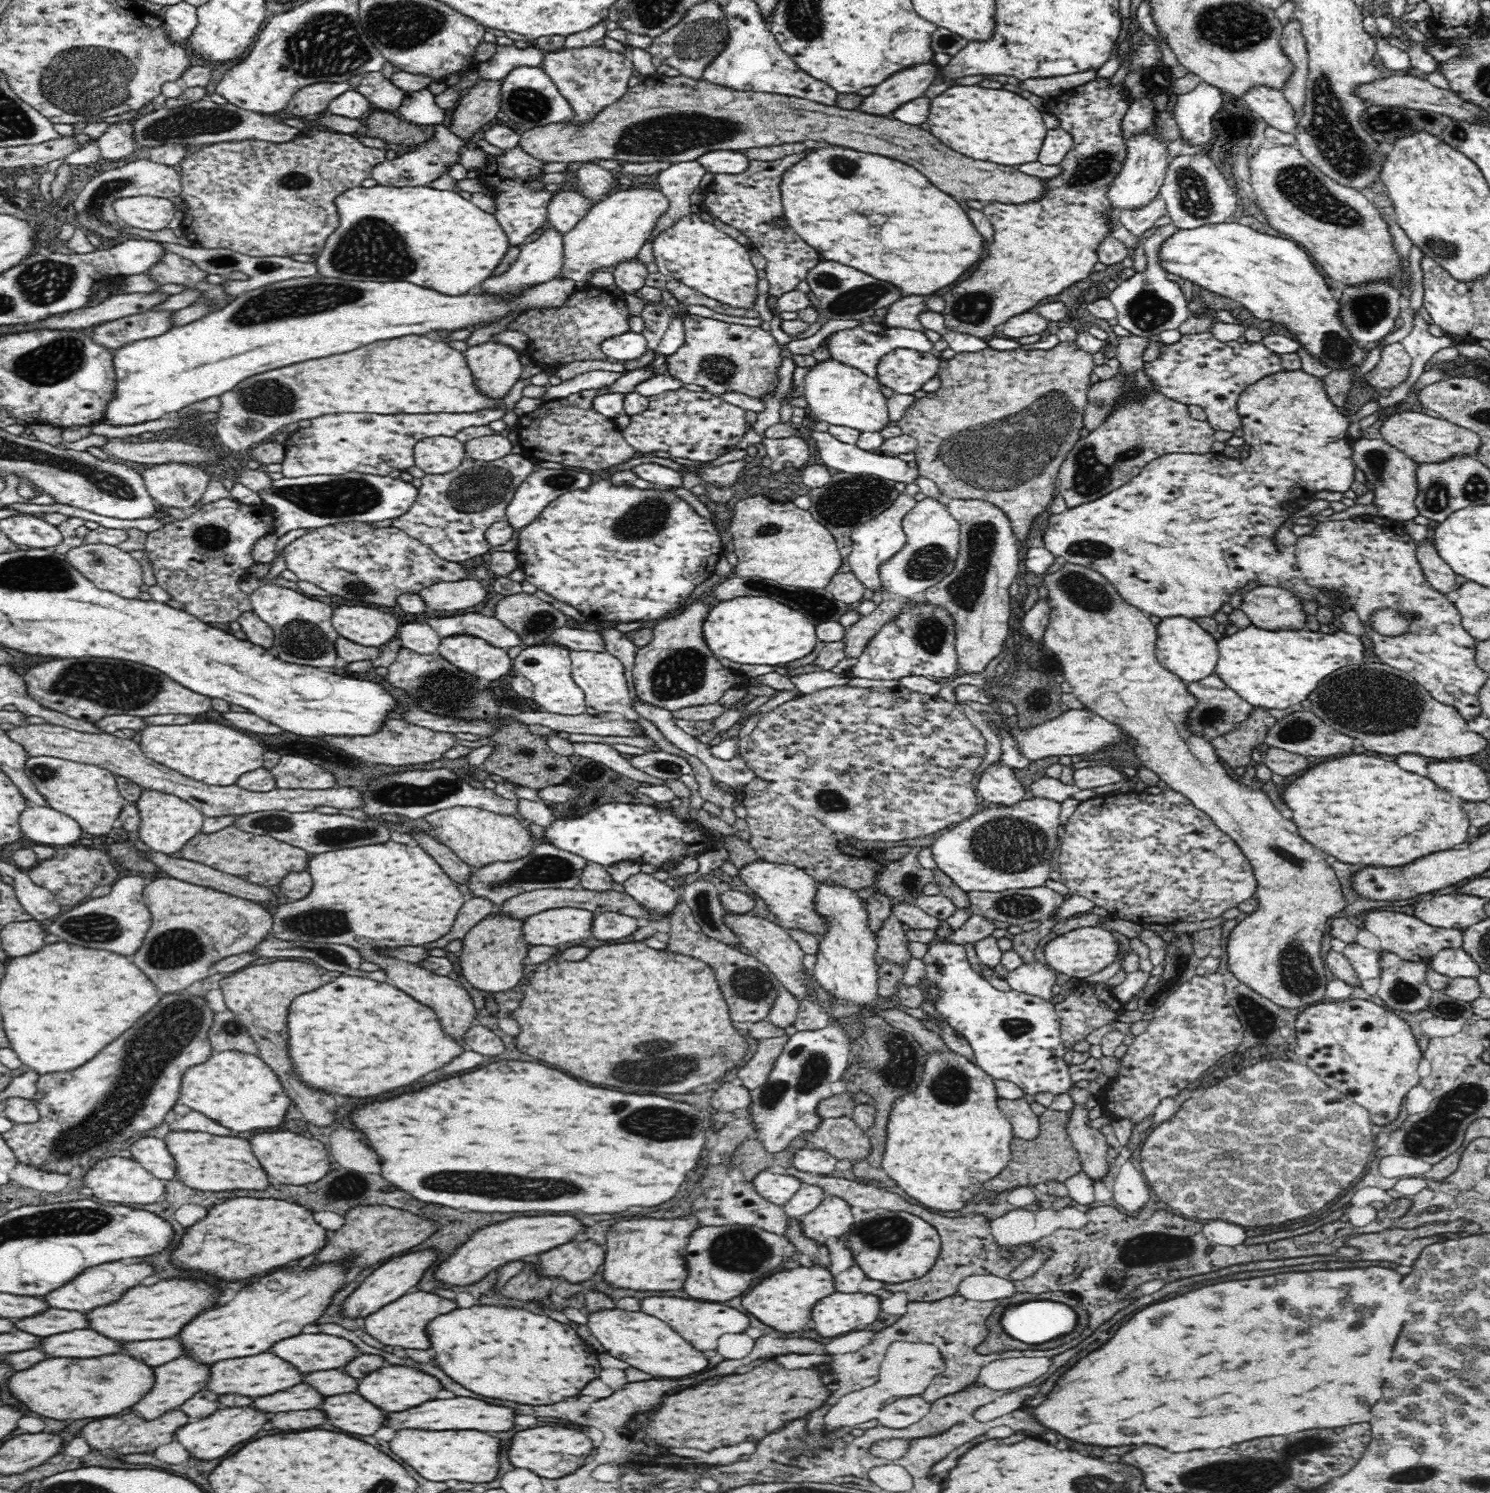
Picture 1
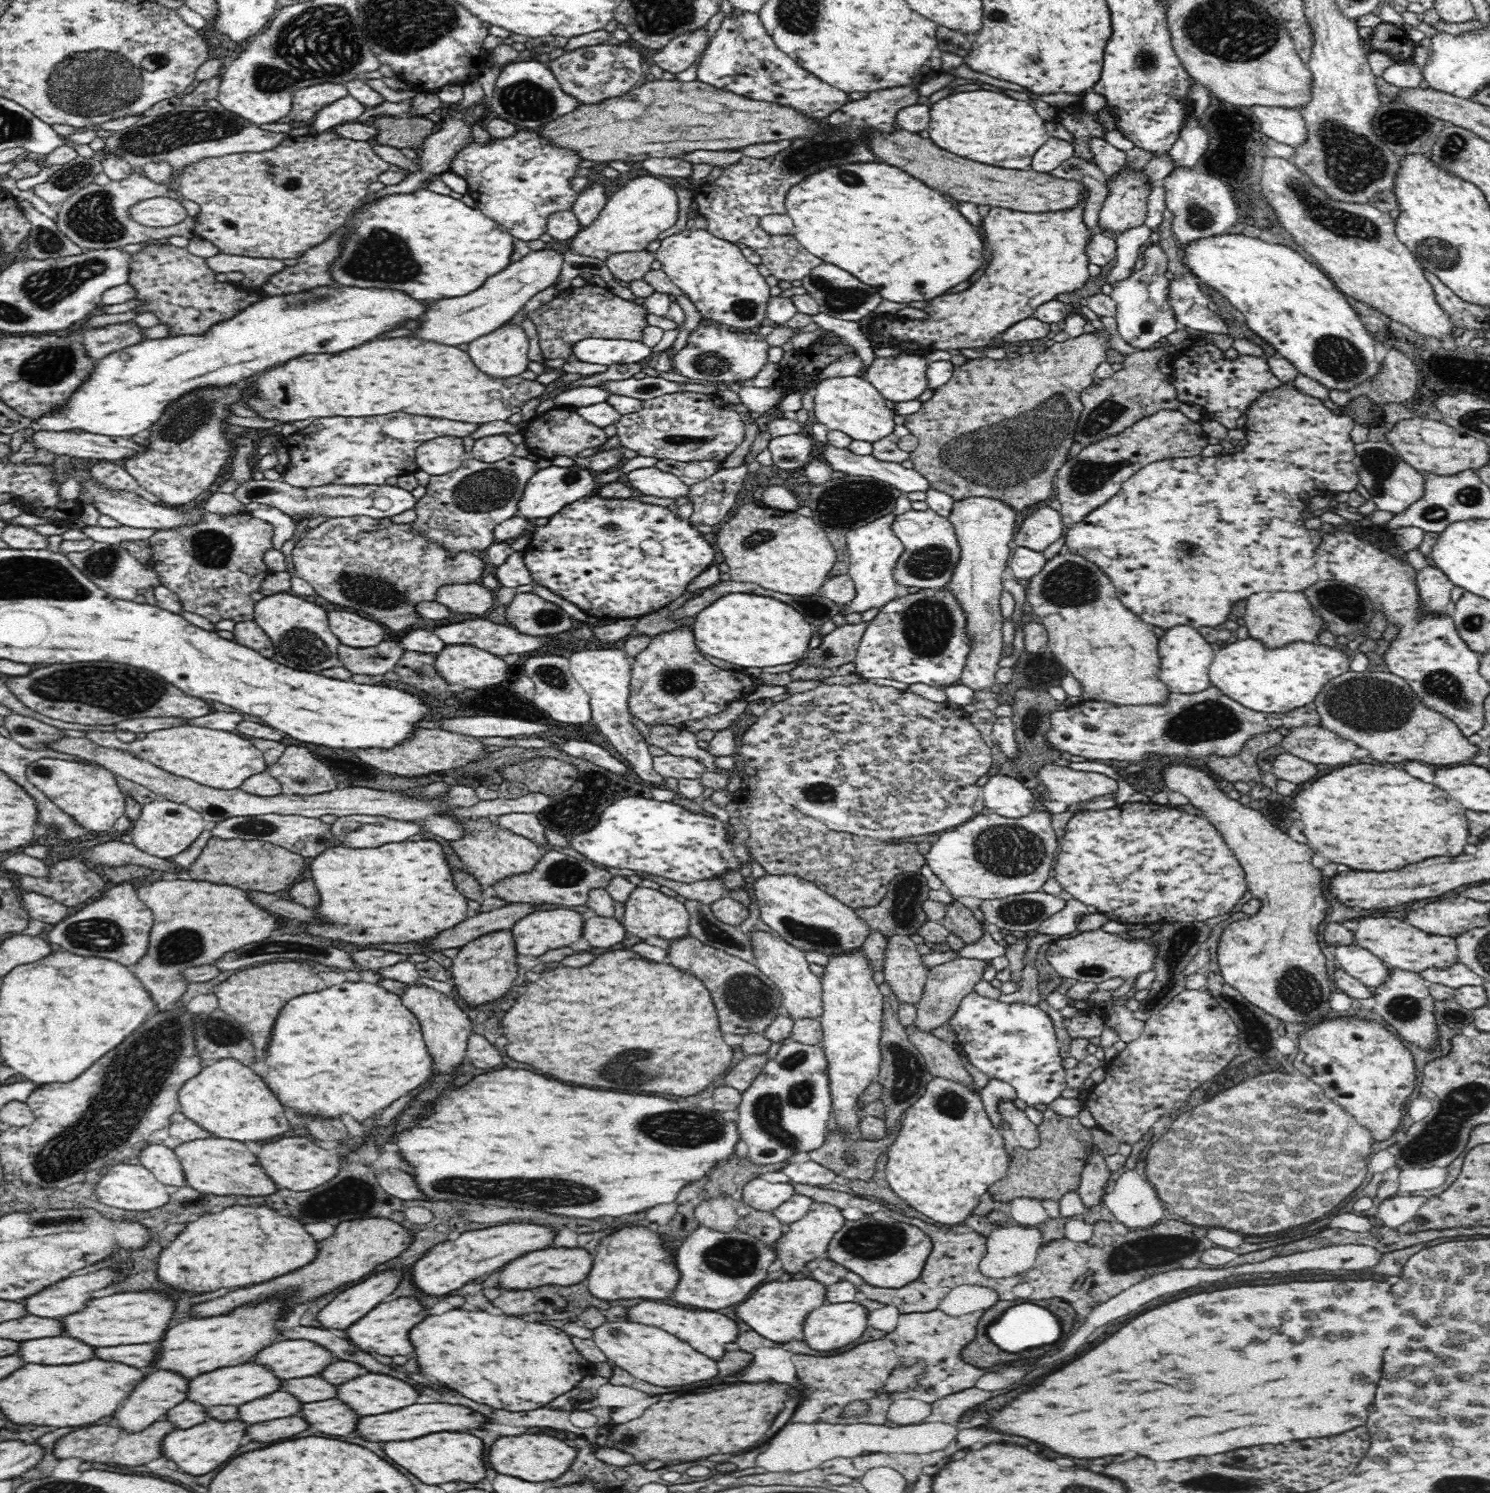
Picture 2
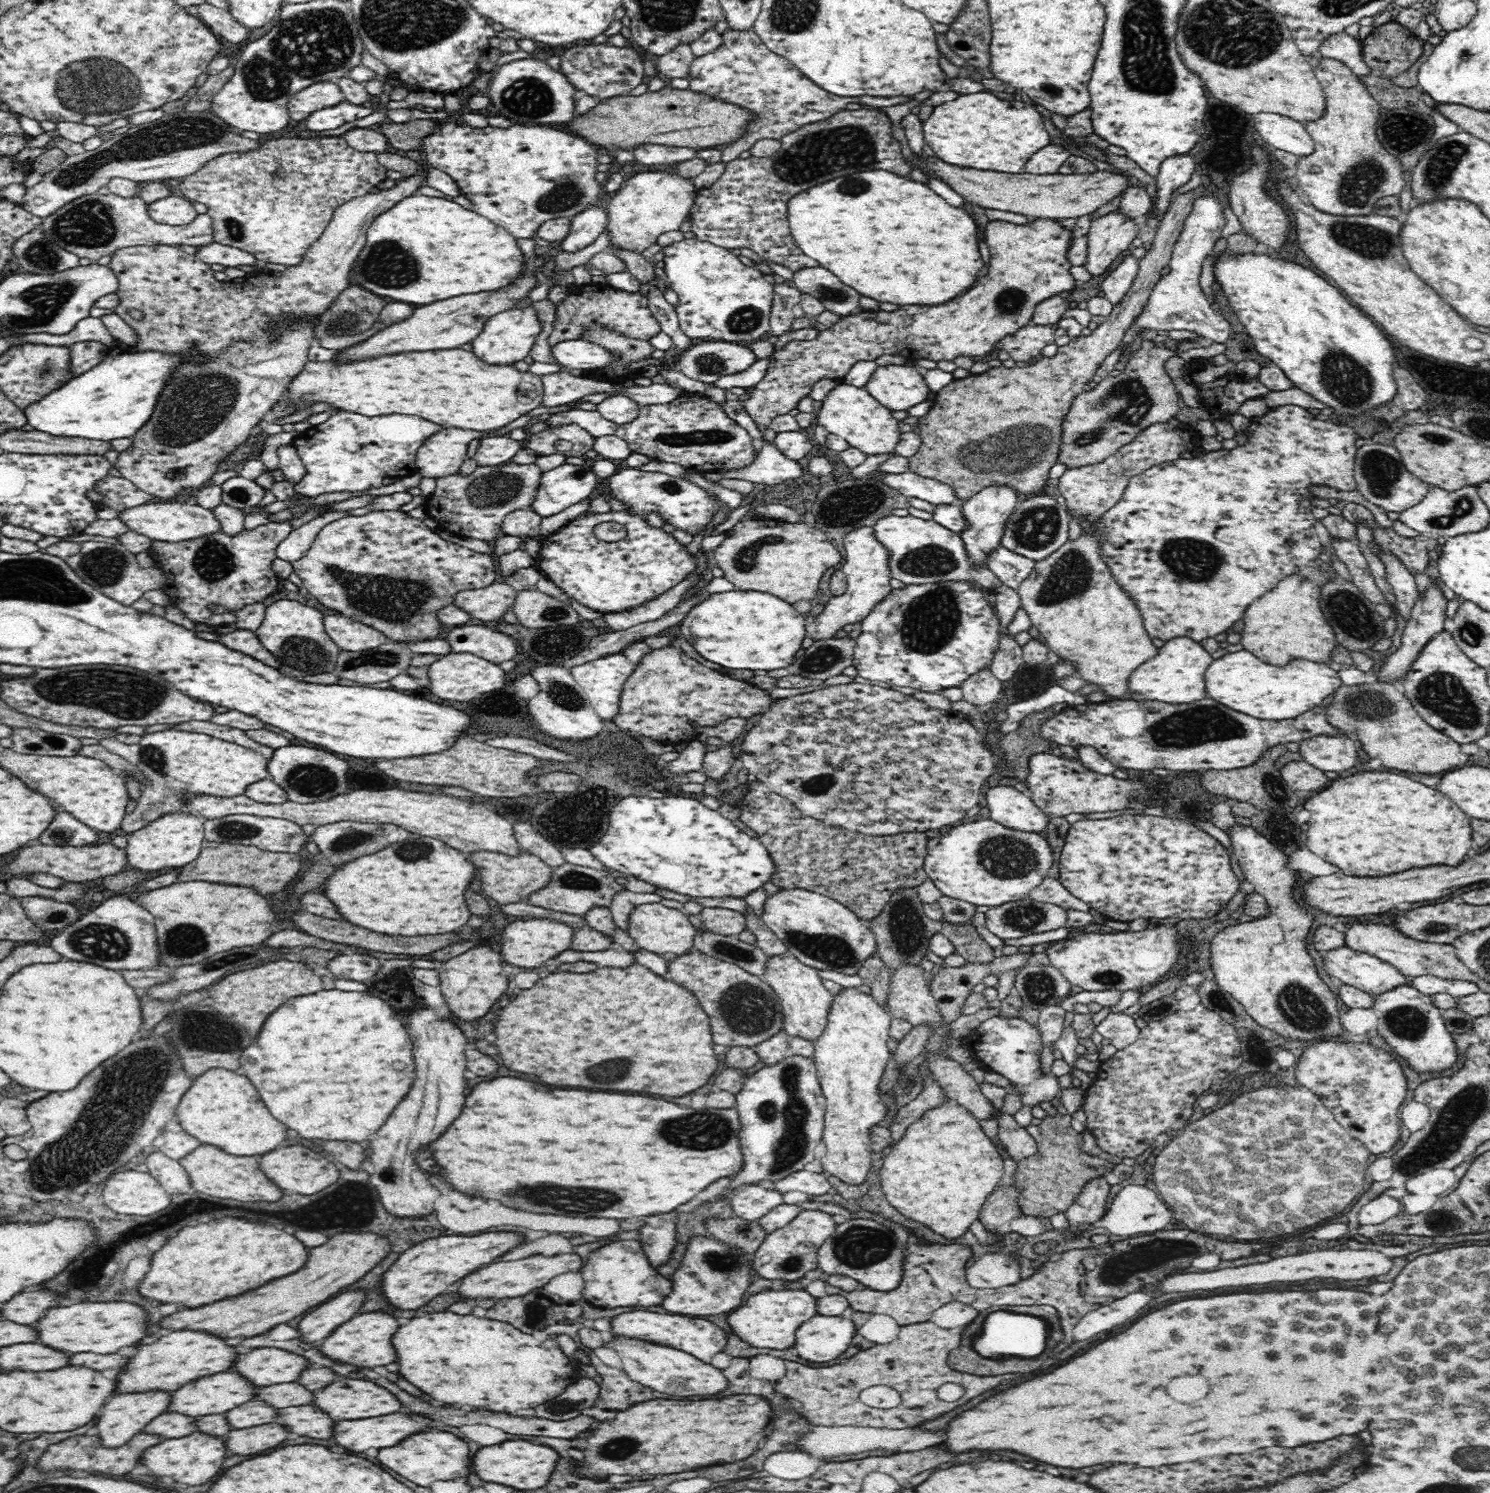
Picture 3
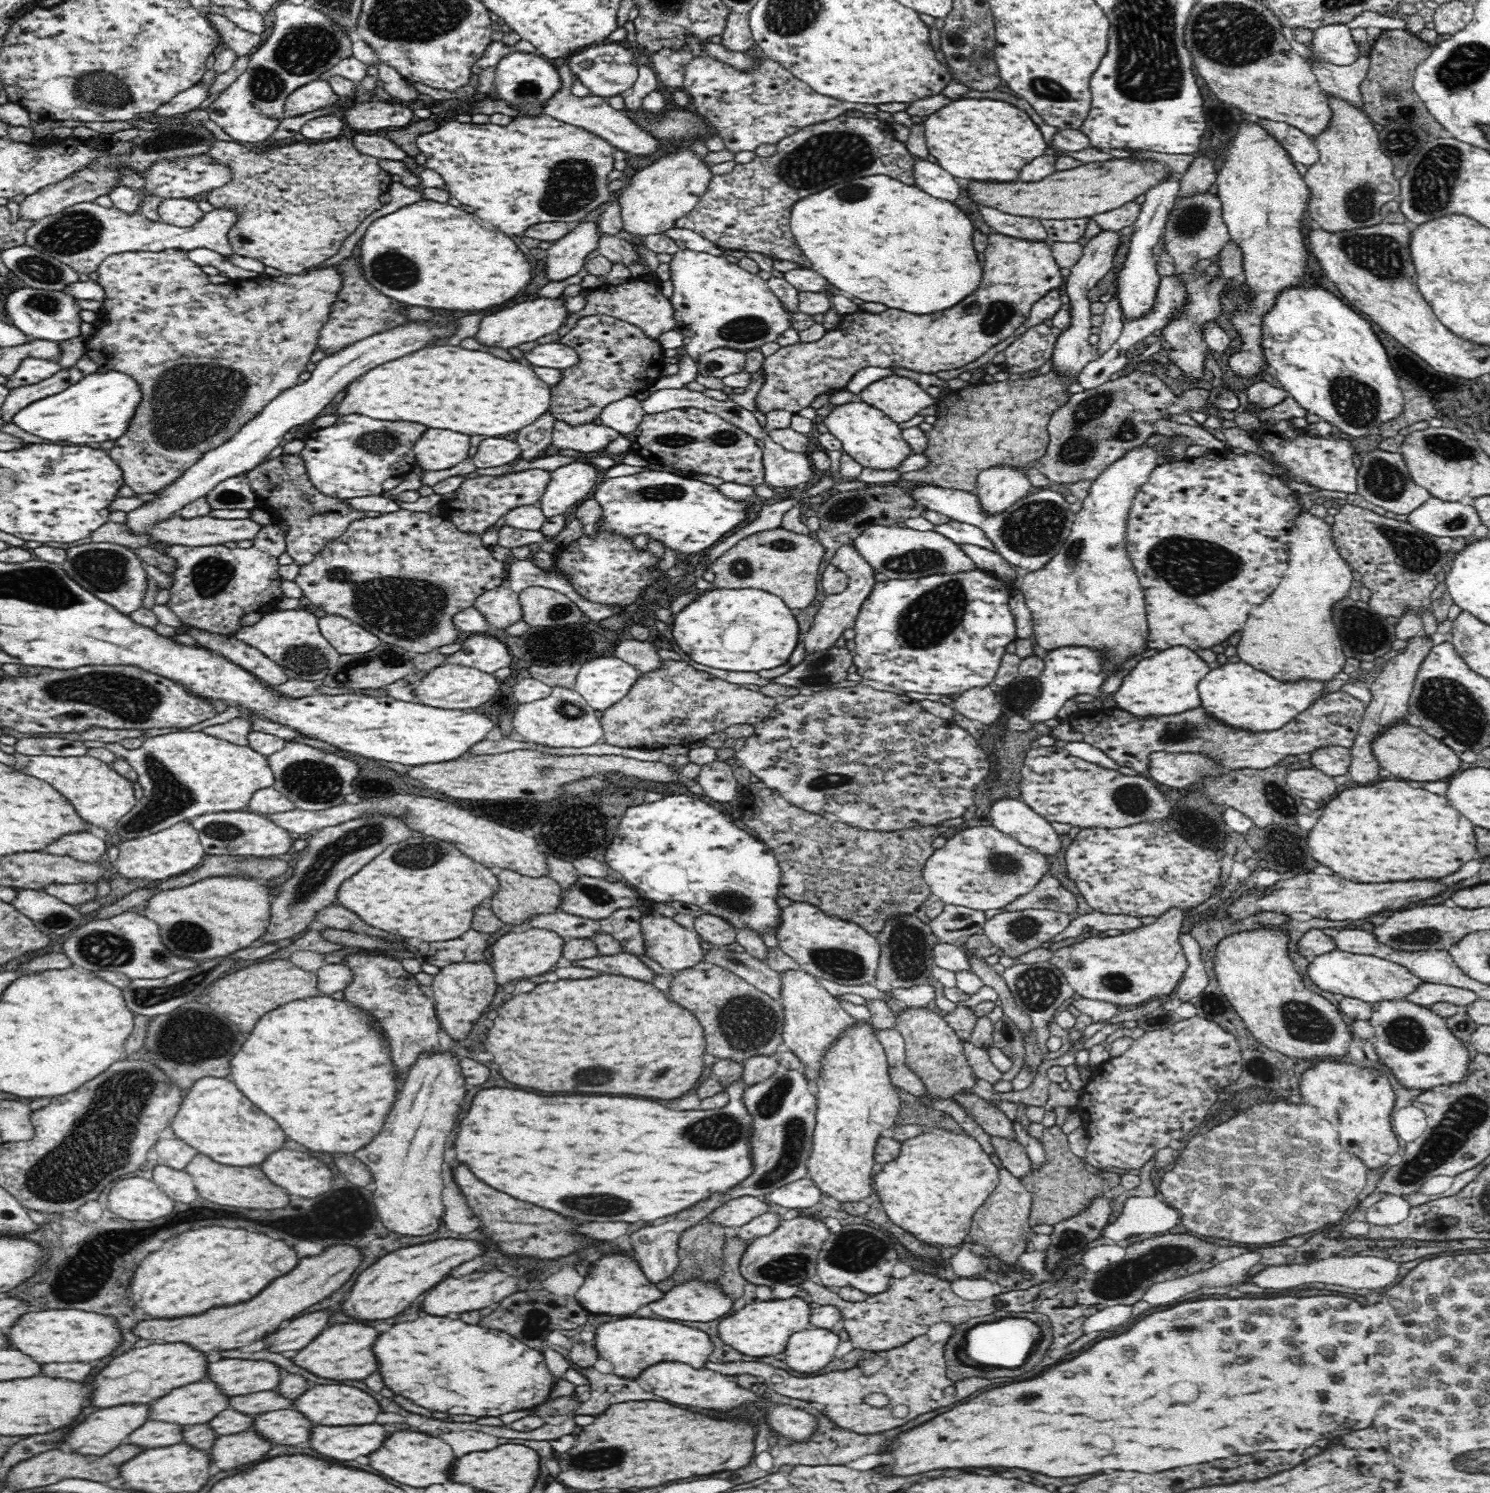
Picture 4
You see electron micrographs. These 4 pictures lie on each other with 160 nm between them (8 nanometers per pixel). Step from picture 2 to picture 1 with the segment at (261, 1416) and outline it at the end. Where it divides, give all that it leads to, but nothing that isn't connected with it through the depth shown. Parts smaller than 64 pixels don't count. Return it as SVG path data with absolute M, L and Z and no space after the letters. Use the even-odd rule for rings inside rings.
M306 1382L286 1390L263 1397L256 1397L251 1406L260 1411L286 1412L286 1410L306 1410L318 1408L326 1396L320 1396L313 1386L306 1386Z

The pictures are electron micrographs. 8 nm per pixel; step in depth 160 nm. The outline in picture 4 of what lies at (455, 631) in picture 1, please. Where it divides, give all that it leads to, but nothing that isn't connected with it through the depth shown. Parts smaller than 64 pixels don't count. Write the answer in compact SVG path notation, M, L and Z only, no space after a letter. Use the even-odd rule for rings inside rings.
M486 634L467 637L461 642L460 650L445 655L445 664L471 666L482 672L494 674L500 668L509 666L511 656L505 643Z

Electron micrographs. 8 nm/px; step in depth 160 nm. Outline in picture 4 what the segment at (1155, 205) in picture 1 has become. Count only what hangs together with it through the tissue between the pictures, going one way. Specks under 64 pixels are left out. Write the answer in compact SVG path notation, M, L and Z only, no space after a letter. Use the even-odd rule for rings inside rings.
M1115 281L1113 284L1114 292L1111 294L1112 299L1105 304L1105 311L1103 312L1103 324L1100 327L1099 341L1094 346L1098 357L1102 357L1108 350L1112 348L1123 329L1123 312L1120 308L1119 300L1117 300L1117 286L1119 282Z

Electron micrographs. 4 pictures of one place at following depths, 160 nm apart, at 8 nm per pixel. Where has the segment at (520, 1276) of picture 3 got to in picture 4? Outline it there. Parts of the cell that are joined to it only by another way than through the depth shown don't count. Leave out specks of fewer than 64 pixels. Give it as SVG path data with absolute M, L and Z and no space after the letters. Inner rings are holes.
M498 1270L492 1272L472 1272L462 1278L446 1278L438 1286L434 1286L428 1294L424 1294L424 1300L420 1302L420 1308L426 1314L436 1314L436 1316L446 1316L450 1312L462 1314L462 1312L472 1312L480 1308L488 1308L492 1302L499 1304L507 1296L516 1293L519 1290L516 1282L520 1276L506 1276Z

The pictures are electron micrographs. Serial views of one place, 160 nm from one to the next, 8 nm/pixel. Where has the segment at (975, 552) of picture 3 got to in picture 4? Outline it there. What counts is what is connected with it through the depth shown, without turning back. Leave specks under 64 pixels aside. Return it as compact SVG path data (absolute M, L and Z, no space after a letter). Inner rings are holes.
M996 465L983 470L974 490L984 513L1001 513L1013 502L1024 498L1032 485L1020 467Z

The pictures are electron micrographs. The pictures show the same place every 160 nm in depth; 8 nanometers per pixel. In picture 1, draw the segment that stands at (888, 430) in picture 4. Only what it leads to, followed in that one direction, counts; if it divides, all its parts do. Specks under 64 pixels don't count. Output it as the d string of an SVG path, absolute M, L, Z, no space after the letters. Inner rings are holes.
M835 359L819 362L810 368L804 378L804 394L810 412L818 421L831 425L849 426L860 432L880 432L888 426L889 412L887 398L882 395L880 383L876 378L864 374Z

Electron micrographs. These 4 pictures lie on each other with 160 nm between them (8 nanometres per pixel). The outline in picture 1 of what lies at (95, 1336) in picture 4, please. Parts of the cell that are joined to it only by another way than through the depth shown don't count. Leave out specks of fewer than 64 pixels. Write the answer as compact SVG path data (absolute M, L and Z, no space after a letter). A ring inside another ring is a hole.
M166 1280L152 1286L136 1286L122 1294L120 1300L98 1306L86 1314L88 1326L96 1326L96 1330L104 1330L104 1334L112 1334L112 1338L128 1338L132 1340L152 1340L152 1338L172 1338L176 1336L184 1324L198 1316L198 1310L204 1306L212 1306L218 1300L218 1292L206 1282L194 1280Z

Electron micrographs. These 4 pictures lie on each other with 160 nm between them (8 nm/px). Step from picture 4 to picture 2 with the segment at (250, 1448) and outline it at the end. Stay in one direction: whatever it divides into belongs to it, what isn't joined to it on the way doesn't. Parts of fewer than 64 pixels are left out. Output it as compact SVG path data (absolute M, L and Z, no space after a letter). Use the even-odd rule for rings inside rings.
M278 1418L278 1420L270 1420L270 1422L260 1422L260 1424L251 1424L252 1428L248 1430L250 1440L254 1442L276 1442L282 1438L290 1438L302 1430L308 1428L308 1424L298 1418Z

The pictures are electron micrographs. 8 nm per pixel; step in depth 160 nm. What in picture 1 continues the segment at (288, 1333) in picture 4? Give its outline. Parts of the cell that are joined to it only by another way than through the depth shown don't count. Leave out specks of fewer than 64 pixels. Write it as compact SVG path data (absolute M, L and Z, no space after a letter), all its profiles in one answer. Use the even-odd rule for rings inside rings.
M434 1250L416 1251L391 1257L366 1277L360 1286L344 1300L341 1310L342 1316L344 1318L367 1317L369 1314L394 1302L397 1298L403 1297L406 1293L416 1290L418 1280L426 1272L426 1268L432 1266L434 1260L436 1260L436 1251Z

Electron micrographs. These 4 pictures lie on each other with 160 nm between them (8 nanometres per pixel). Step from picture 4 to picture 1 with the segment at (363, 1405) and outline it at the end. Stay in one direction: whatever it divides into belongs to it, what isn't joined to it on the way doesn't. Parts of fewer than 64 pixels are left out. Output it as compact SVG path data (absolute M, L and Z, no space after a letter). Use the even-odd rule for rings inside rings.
M386 1364L386 1366L371 1372L368 1376L359 1379L357 1388L358 1394L364 1394L363 1397L376 1402L376 1406L384 1406L384 1410L392 1410L392 1412L408 1410L408 1408L418 1406L422 1402L434 1400L436 1392L442 1390L440 1382L434 1376L422 1374L420 1370L413 1367L391 1364Z

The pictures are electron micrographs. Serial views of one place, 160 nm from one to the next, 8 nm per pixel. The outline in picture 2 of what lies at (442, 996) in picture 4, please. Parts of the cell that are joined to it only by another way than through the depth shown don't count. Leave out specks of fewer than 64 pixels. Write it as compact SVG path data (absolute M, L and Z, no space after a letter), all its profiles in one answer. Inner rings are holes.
M510 930L492 931L480 935L460 947L458 954L452 959L450 982L458 990L459 996L470 1006L499 1002L503 995L510 990L512 982L518 976L514 934Z

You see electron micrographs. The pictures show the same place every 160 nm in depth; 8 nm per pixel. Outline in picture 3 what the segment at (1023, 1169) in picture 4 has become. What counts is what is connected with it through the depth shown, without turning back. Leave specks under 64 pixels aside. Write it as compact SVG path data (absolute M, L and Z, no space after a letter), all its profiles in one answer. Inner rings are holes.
M1000 1114L996 1118L999 1141L1004 1145L1007 1154L1017 1163L1037 1153L1034 1137L1020 1126L1012 1114Z

